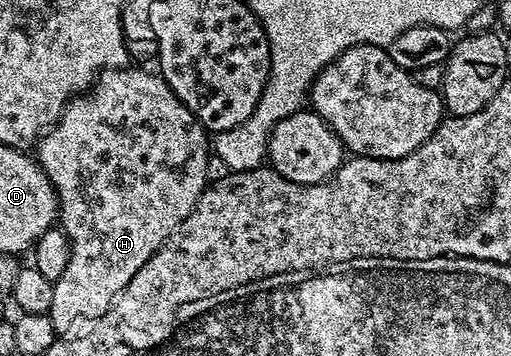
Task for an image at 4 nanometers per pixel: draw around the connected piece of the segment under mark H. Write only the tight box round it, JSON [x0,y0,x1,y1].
[36,66,212,333]

